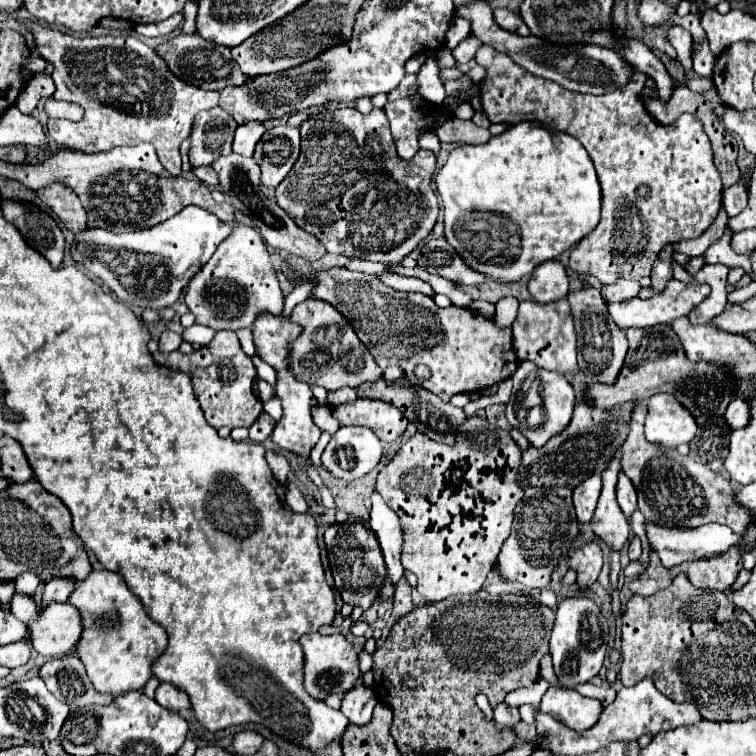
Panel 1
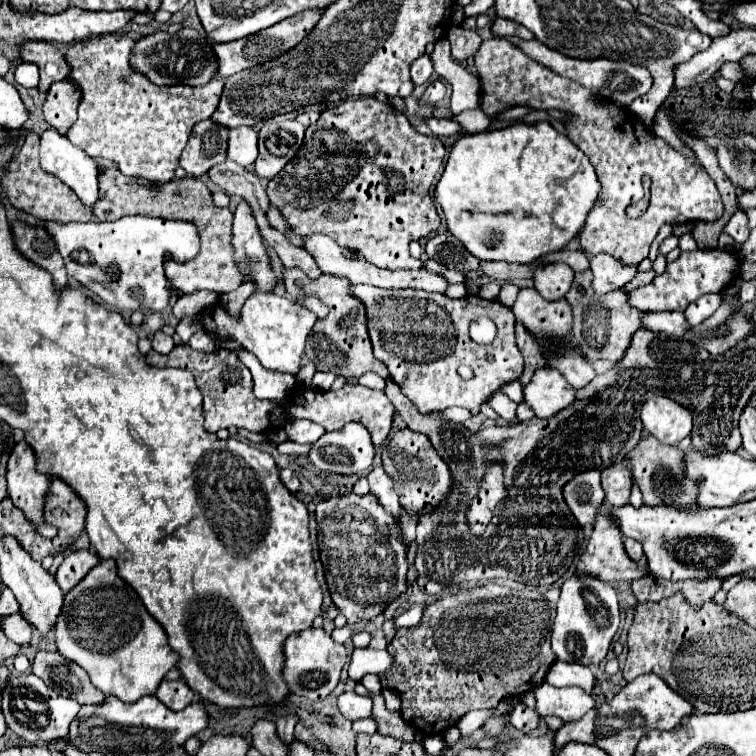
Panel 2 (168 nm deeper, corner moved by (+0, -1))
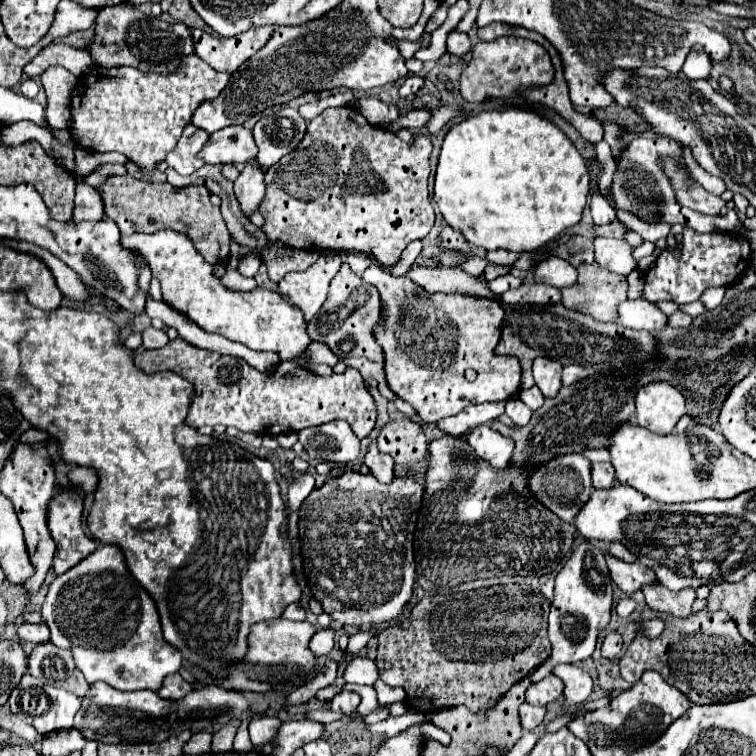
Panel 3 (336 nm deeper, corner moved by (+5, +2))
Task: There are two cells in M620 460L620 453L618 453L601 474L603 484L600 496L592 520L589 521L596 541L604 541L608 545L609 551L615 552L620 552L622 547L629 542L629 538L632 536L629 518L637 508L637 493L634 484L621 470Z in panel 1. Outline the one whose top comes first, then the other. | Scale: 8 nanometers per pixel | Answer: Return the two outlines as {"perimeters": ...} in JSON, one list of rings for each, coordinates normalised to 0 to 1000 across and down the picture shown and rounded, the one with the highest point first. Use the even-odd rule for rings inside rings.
{"perimeters":[[[[820,599],[807,610],[795,627],[796,646],[780,694],[788,716],[799,716],[806,729],[820,730],[836,709],[832,685],[823,680],[813,655],[817,626],[821,623]]],[[[823,622],[817,626],[813,655],[823,680],[833,685],[843,672],[843,652],[839,640]]]]}

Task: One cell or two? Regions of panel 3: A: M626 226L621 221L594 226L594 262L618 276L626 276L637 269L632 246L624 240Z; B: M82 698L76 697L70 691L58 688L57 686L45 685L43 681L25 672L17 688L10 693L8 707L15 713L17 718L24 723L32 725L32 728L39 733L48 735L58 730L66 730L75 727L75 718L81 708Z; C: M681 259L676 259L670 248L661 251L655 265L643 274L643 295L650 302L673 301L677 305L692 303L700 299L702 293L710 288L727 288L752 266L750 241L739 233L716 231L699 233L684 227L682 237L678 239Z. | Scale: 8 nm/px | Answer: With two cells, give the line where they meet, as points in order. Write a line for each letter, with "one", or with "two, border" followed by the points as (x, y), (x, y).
A: two, border (594, 238), (606, 236), (623, 240)
B: one
C: one

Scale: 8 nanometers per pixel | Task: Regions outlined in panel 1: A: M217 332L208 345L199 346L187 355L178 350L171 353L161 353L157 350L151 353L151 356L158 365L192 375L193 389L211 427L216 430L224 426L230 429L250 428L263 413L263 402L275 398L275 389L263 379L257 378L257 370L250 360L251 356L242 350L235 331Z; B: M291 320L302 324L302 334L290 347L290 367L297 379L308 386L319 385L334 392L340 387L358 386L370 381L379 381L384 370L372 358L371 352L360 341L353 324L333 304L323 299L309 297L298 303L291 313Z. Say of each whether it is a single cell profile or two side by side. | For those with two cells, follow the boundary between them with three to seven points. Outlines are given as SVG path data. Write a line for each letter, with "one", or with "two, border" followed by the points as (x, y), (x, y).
A: two, border (256, 378), (252, 382), (252, 391), (262, 402)
B: one

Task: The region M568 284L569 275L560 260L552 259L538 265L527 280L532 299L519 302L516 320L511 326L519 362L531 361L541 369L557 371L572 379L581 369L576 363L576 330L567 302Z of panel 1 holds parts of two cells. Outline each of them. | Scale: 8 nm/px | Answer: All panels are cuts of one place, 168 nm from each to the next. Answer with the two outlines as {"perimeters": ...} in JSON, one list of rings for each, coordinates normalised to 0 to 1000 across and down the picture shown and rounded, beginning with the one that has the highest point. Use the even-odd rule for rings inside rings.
{"perimeters":[[[[737,343],[725,344],[712,351],[697,370],[704,396],[718,402],[750,394],[751,376],[753,364],[747,351]]],[[[750,394],[730,401],[712,401],[709,397],[687,399],[687,409],[677,427],[679,459],[687,479],[702,478],[716,488],[743,493],[757,501],[769,488],[762,480],[762,437],[758,417],[754,417]]]]}

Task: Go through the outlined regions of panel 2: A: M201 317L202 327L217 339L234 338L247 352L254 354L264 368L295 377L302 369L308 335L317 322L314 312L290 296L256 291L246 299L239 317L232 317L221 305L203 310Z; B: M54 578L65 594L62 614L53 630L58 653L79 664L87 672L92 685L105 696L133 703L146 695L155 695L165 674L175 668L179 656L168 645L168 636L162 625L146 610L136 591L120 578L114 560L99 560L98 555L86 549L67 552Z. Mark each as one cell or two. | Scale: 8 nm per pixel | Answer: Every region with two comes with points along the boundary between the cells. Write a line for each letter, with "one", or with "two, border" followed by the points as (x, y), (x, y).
A: one
B: two, border (99, 560), (83, 578), (65, 595)

